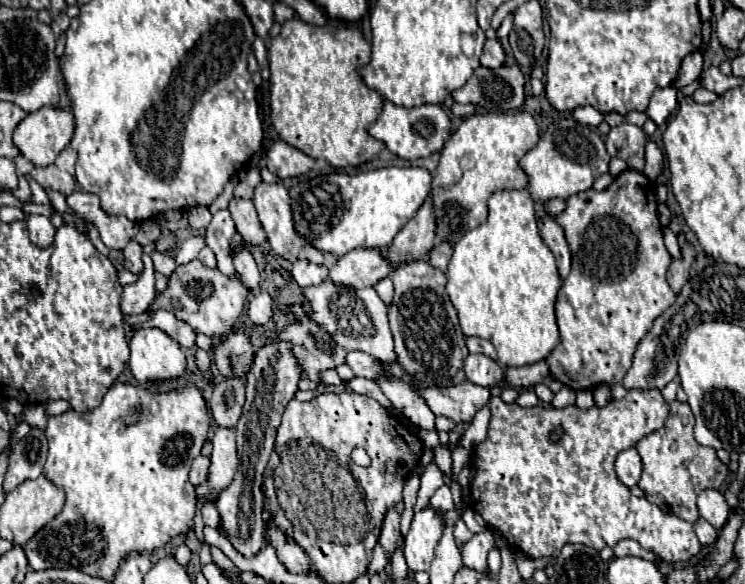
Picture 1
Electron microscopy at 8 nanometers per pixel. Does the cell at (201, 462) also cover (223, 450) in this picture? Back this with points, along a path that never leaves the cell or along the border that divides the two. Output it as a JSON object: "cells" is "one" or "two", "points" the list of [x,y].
{"cells":"two","points":[[195,487],[198,486],[198,484],[202,484],[203,481],[206,481],[206,478],[208,477],[208,472],[211,464],[209,457]]}

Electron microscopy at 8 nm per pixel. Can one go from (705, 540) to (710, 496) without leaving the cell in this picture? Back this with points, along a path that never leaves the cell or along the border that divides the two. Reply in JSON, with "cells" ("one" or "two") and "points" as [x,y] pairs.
{"cells":"two","points":[[699,517],[702,517],[704,520],[707,520],[710,524],[712,524],[712,526],[714,526],[714,528],[720,530]]}

